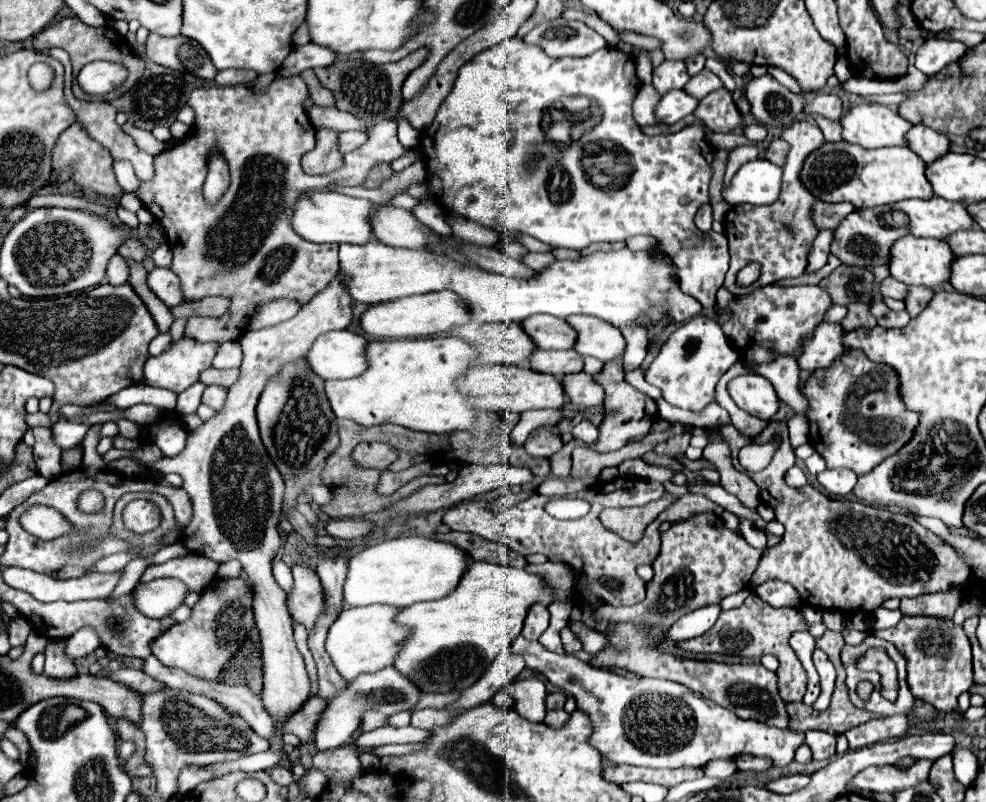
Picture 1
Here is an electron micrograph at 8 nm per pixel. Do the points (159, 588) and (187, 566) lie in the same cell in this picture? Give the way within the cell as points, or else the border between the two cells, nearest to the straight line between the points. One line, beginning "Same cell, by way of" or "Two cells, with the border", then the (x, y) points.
Two cells, with the border (143, 582), (148, 582), (159, 578), (179, 579), (188, 586), (188, 589), (191, 592)

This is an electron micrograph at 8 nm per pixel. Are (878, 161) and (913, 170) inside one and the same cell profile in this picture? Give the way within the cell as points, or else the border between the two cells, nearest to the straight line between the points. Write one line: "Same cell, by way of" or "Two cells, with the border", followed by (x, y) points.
Same cell, by way of (894, 167)

